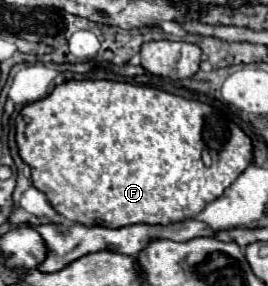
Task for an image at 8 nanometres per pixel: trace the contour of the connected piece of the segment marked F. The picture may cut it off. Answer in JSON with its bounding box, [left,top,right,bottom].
[16,79,252,227]

